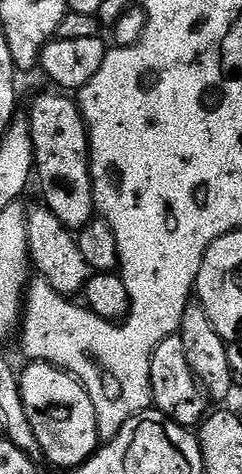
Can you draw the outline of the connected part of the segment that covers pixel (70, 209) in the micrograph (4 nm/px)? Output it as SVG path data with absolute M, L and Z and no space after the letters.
M69 95L42 96L30 108L28 119L30 122L30 137L34 143L34 159L36 163L36 180L42 183L42 196L45 207L50 209L64 226L71 232L78 234L95 219L94 207L94 179L90 173L90 134L86 130L86 120L82 116L82 109L77 103L69 100Z

